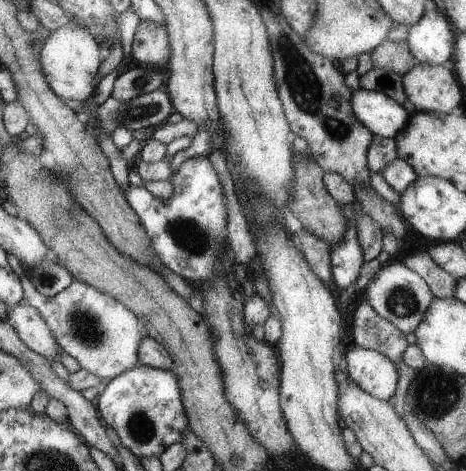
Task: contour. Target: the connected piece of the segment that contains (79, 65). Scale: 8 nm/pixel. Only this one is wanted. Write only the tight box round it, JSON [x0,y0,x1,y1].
[40,24,105,102]

